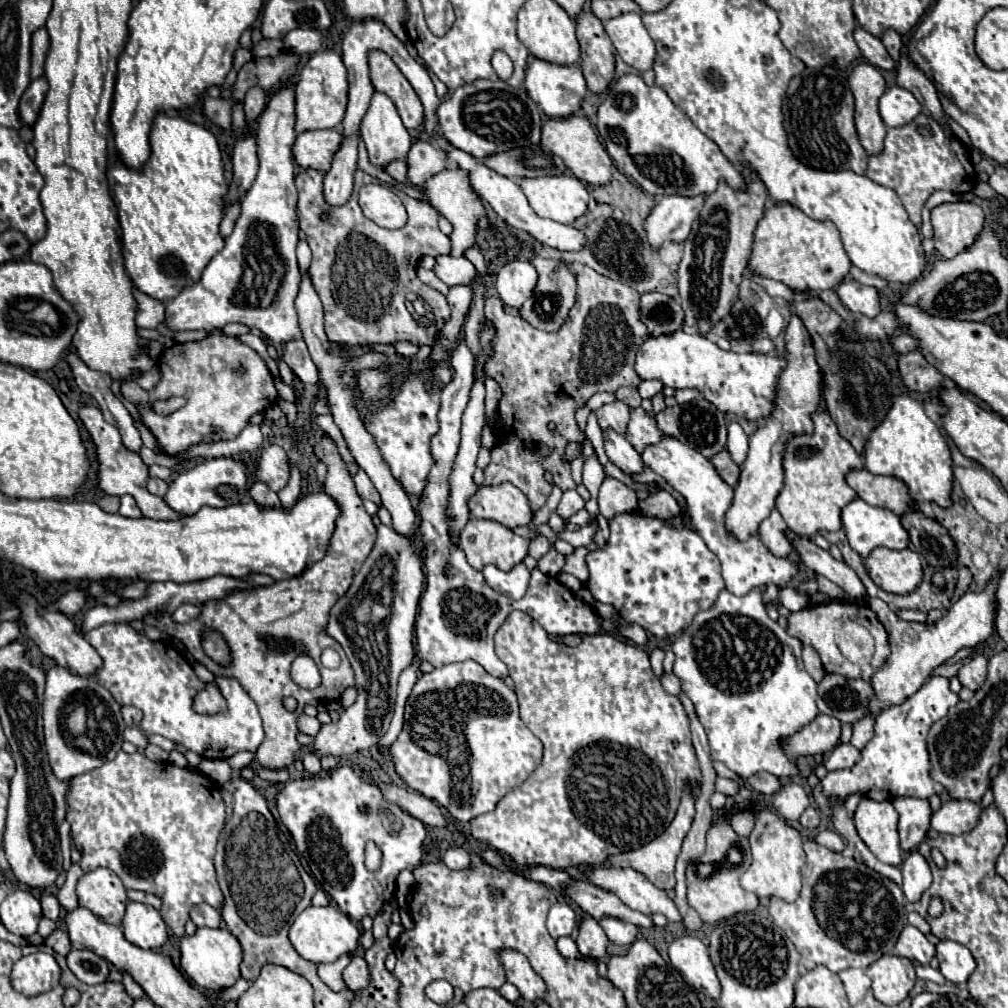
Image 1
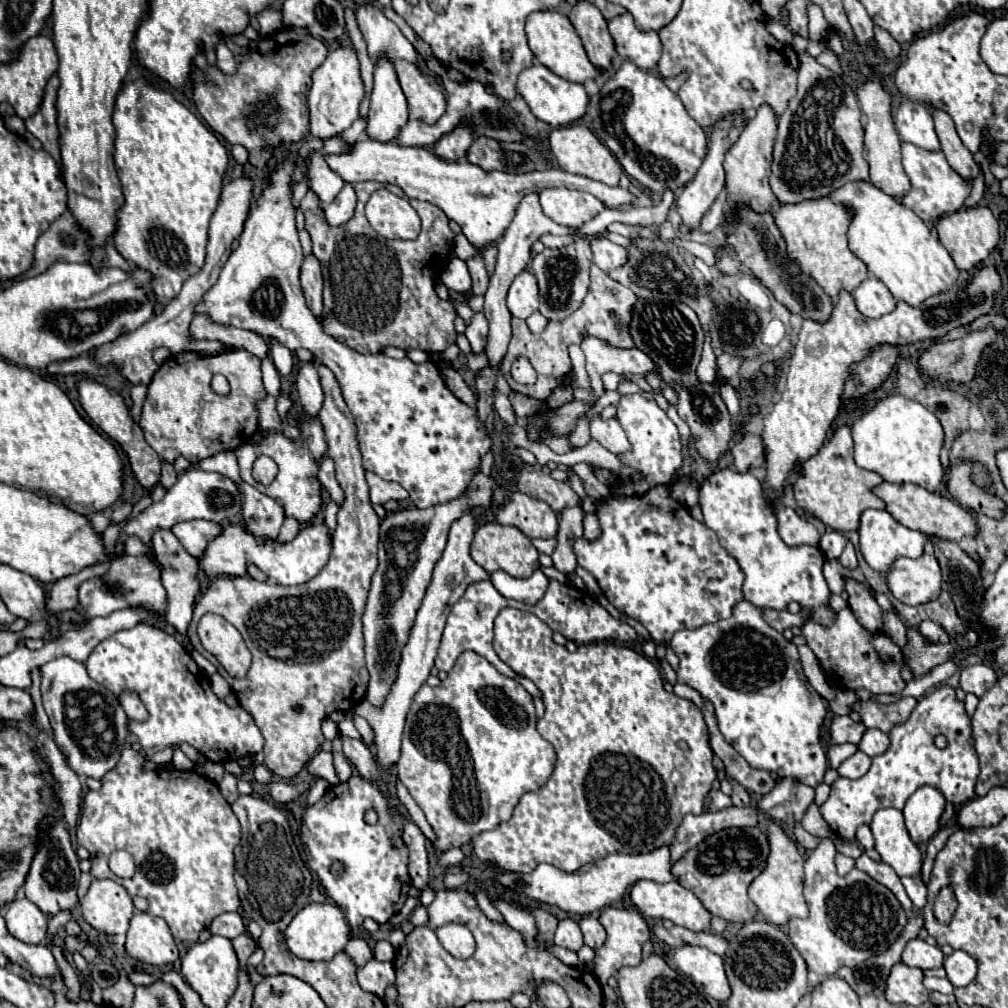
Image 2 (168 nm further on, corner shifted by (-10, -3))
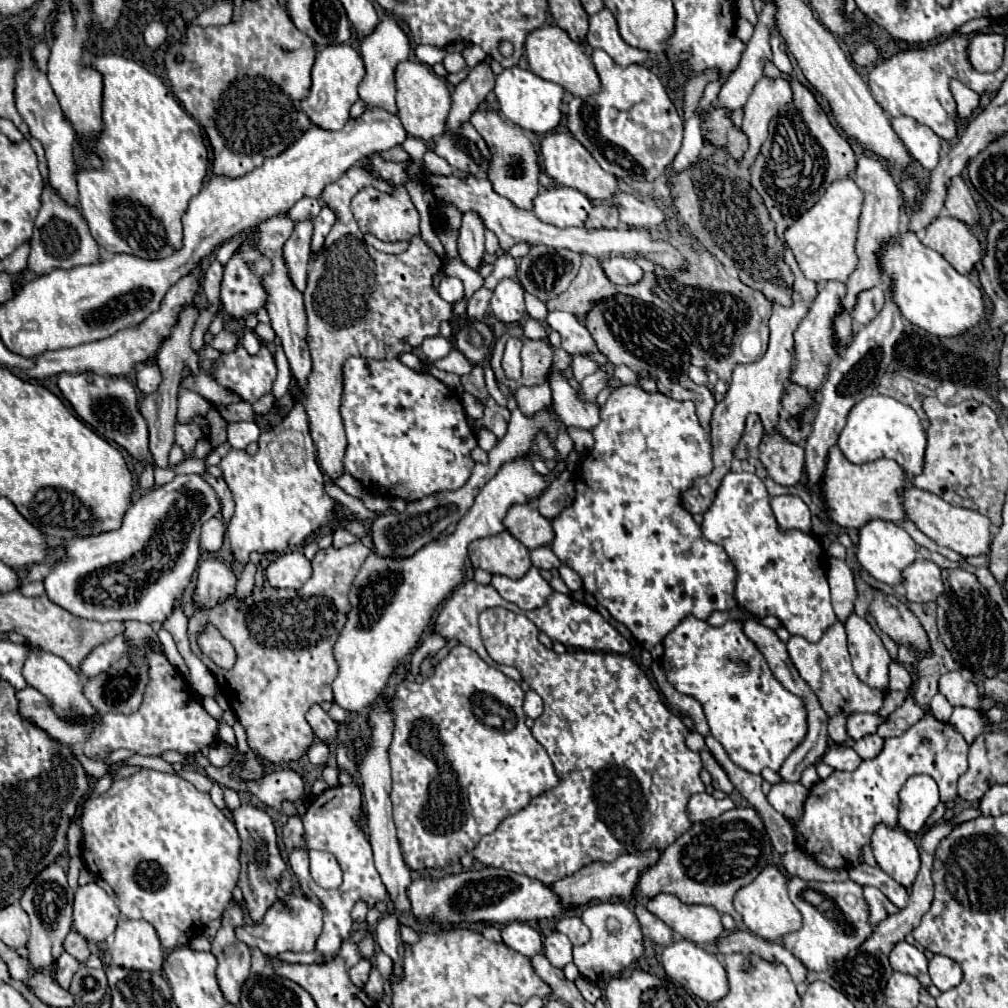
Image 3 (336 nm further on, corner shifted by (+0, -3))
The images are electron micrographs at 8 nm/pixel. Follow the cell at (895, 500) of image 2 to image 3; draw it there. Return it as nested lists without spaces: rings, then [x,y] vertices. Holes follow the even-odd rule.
[[[903,487],[901,497],[903,497],[905,517],[911,519],[915,523],[915,527],[919,531],[923,531],[929,539],[933,539],[937,545],[949,547],[949,549],[961,553],[963,557],[981,555],[981,553],[989,551],[989,545],[991,545],[991,533],[989,533],[991,521],[985,515],[981,515],[981,513],[977,513],[973,509],[953,507],[947,501],[943,501],[939,495],[917,489],[917,487]]]

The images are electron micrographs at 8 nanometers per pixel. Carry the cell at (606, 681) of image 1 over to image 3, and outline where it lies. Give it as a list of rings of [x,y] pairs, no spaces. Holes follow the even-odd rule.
[[[493,607],[493,609],[485,609],[481,615],[479,615],[479,625],[481,625],[481,637],[483,637],[483,643],[485,643],[485,649],[489,653],[489,657],[497,663],[503,663],[503,665],[511,665],[515,667],[523,681],[543,699],[543,715],[537,717],[535,725],[531,727],[531,733],[533,737],[545,747],[545,751],[549,753],[551,761],[553,761],[553,767],[557,771],[557,777],[559,777],[559,783],[541,793],[539,797],[533,797],[529,801],[527,807],[523,807],[519,813],[507,817],[491,835],[487,837],[481,837],[481,841],[477,843],[477,847],[473,849],[473,857],[487,865],[487,867],[501,867],[501,869],[507,869],[507,871],[513,871],[513,873],[521,873],[521,875],[527,875],[531,879],[539,879],[543,883],[555,883],[559,879],[563,879],[565,875],[573,875],[577,873],[579,869],[595,863],[595,861],[615,861],[615,857],[623,855],[623,853],[635,853],[635,851],[643,851],[647,847],[661,847],[665,849],[667,845],[671,845],[677,837],[681,837],[689,827],[691,827],[691,821],[687,817],[687,801],[693,793],[701,793],[705,791],[705,785],[703,781],[699,779],[699,769],[703,767],[701,763],[701,757],[699,753],[687,749],[685,745],[685,737],[689,733],[689,729],[681,723],[679,715],[675,715],[675,711],[663,701],[663,697],[659,695],[659,691],[653,687],[651,679],[647,677],[647,673],[627,655],[619,655],[619,653],[595,653],[595,651],[583,651],[583,649],[573,649],[573,651],[567,651],[563,655],[557,655],[553,653],[551,649],[547,649],[541,641],[539,641],[539,629],[535,627],[535,623],[531,623],[525,615],[521,613],[513,613],[505,607]]]

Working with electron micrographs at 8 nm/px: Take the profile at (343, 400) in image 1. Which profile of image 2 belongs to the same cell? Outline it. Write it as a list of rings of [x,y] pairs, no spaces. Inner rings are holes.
[[[305,255],[303,265],[301,265],[301,287],[307,299],[307,307],[311,313],[317,317],[321,313],[321,293],[323,293],[323,281],[321,281],[321,265],[317,257]]]

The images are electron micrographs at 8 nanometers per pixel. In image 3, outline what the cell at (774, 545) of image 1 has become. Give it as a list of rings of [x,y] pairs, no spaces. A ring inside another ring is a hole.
[[[795,495],[773,497],[771,507],[773,507],[773,515],[775,515],[781,531],[789,531],[789,529],[799,529],[805,533],[813,531],[809,507],[799,497],[795,497]]]

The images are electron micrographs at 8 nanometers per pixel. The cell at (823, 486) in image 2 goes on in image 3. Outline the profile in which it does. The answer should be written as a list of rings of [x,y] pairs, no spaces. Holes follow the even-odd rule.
[[[833,445],[829,449],[829,457],[827,457],[827,465],[821,481],[823,509],[833,523],[847,529],[859,529],[873,517],[899,525],[905,517],[901,509],[901,497],[899,497],[899,489],[903,487],[903,481],[905,481],[905,475],[895,461],[877,459],[873,463],[853,465],[843,457],[841,449]]]

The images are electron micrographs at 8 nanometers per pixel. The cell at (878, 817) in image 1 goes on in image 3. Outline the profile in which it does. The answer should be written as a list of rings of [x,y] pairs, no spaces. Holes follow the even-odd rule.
[[[883,823],[875,825],[871,849],[877,865],[887,875],[891,875],[897,883],[907,889],[913,885],[919,871],[919,851],[903,829],[891,829]]]

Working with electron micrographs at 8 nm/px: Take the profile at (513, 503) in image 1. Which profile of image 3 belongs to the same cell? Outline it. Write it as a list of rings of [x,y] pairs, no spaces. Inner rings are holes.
[[[511,505],[507,517],[503,519],[507,531],[519,539],[527,549],[537,549],[541,545],[551,545],[553,527],[547,517],[539,513],[539,509],[531,505]]]

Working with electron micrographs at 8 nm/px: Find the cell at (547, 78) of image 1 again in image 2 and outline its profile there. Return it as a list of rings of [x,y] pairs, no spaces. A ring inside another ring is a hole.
[[[533,65],[525,71],[519,73],[517,77],[517,93],[525,99],[525,103],[529,105],[531,113],[549,123],[551,127],[561,127],[561,125],[569,125],[577,119],[581,119],[585,115],[585,109],[587,109],[587,103],[589,103],[589,97],[585,93],[585,87],[581,83],[571,83],[571,81],[565,81],[561,77],[557,77],[553,71],[549,71],[545,65]]]

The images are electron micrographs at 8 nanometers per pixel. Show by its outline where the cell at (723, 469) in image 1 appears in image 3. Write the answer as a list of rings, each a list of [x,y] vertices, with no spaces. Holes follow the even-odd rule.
[[[749,415],[747,423],[745,423],[745,433],[743,433],[739,445],[735,447],[735,457],[737,459],[747,459],[749,451],[755,449],[761,443],[761,437],[763,437],[761,419],[757,415]]]

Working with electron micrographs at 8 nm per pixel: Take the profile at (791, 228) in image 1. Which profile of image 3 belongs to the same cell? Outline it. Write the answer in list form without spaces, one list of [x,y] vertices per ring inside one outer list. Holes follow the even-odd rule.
[[[851,177],[835,181],[827,187],[823,197],[807,213],[803,213],[799,221],[795,221],[795,225],[787,227],[787,233],[783,233],[785,243],[799,263],[799,269],[807,279],[815,281],[817,287],[823,287],[831,279],[847,283],[847,277],[855,271],[857,257],[853,249],[861,203],[863,193]]]

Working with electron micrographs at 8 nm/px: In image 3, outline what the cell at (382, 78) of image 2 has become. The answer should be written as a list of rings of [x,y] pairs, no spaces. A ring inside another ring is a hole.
[[[387,15],[379,25],[377,29],[367,35],[361,43],[361,59],[365,63],[365,79],[361,81],[359,85],[359,99],[365,103],[367,109],[371,107],[381,107],[385,111],[389,111],[391,115],[397,115],[397,103],[395,103],[395,79],[393,79],[393,73],[395,73],[395,67],[399,61],[405,61],[409,57],[409,39],[407,35],[403,33],[403,29],[397,25],[397,21]]]

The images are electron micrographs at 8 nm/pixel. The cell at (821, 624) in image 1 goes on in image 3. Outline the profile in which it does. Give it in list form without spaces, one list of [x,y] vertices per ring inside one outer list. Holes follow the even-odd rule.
[[[841,621],[831,625],[827,629],[827,633],[823,633],[821,641],[817,641],[817,643],[809,643],[803,637],[791,635],[791,639],[787,641],[787,649],[789,649],[789,657],[791,657],[793,665],[797,667],[799,675],[815,691],[815,695],[819,697],[819,701],[829,717],[833,717],[839,711],[843,711],[845,715],[849,715],[849,713],[875,713],[883,705],[885,691],[871,689],[869,685],[863,685],[863,681],[859,681],[859,677],[855,675],[855,671],[851,667],[851,657],[847,651],[845,625]]]

